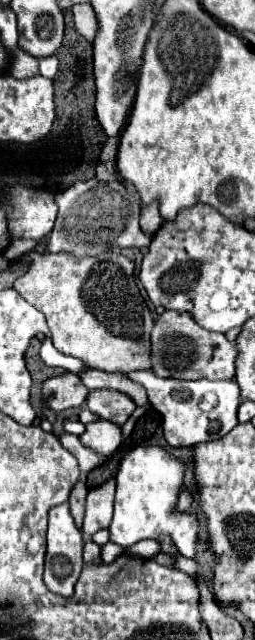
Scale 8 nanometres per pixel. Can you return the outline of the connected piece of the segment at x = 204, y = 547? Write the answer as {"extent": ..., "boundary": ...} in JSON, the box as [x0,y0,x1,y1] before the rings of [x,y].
{"extent":[110,445,216,574],"boundary":[[[139,445],[130,450],[122,458],[118,476],[115,476],[116,491],[110,540],[114,544],[120,544],[122,548],[130,548],[132,544],[146,538],[170,536],[182,556],[192,558],[194,562],[198,562],[202,572],[210,574],[214,572],[216,566],[216,554],[214,548],[210,546],[208,532],[202,530],[202,524],[196,514],[176,510],[178,496],[184,484],[184,472],[186,462],[172,456],[168,450],[160,446]]]}

